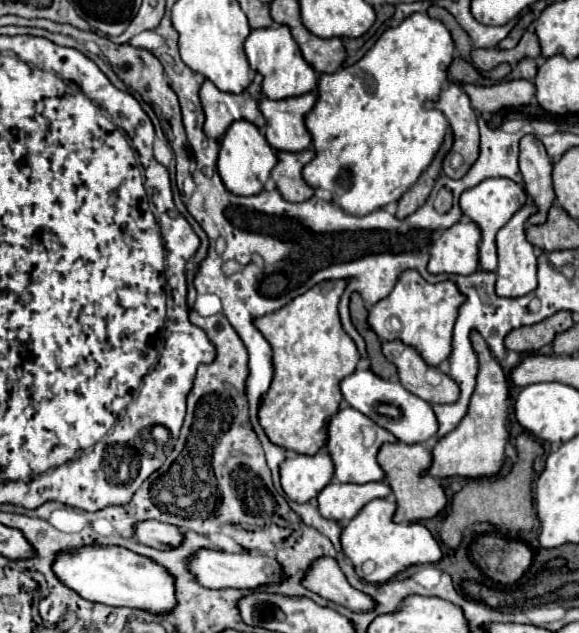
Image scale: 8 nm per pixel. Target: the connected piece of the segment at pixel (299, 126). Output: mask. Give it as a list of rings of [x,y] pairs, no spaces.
[[[305,93],[301,97],[289,97],[281,101],[261,99],[259,109],[267,119],[265,137],[273,149],[297,153],[311,147],[311,133],[307,131],[305,115],[313,109],[315,101],[315,93]]]

